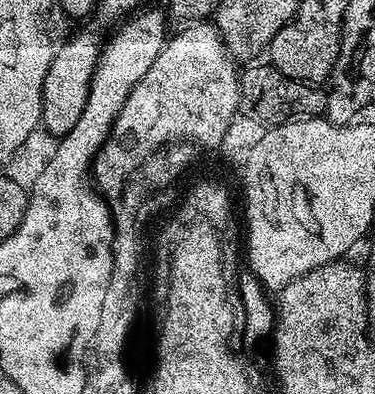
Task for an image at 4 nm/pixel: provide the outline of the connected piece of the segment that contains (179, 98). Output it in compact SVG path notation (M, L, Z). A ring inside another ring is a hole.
M200 20L194 24L182 27L180 34L172 33L161 48L161 56L153 60L153 68L141 76L141 80L129 92L129 100L125 108L121 108L122 118L115 128L115 135L111 143L103 144L103 166L122 166L129 169L137 156L144 156L156 143L163 139L194 135L202 142L220 145L226 134L230 122L240 113L239 91L235 88L235 78L232 74L231 55L227 52L227 45L219 35L218 26L207 20Z

